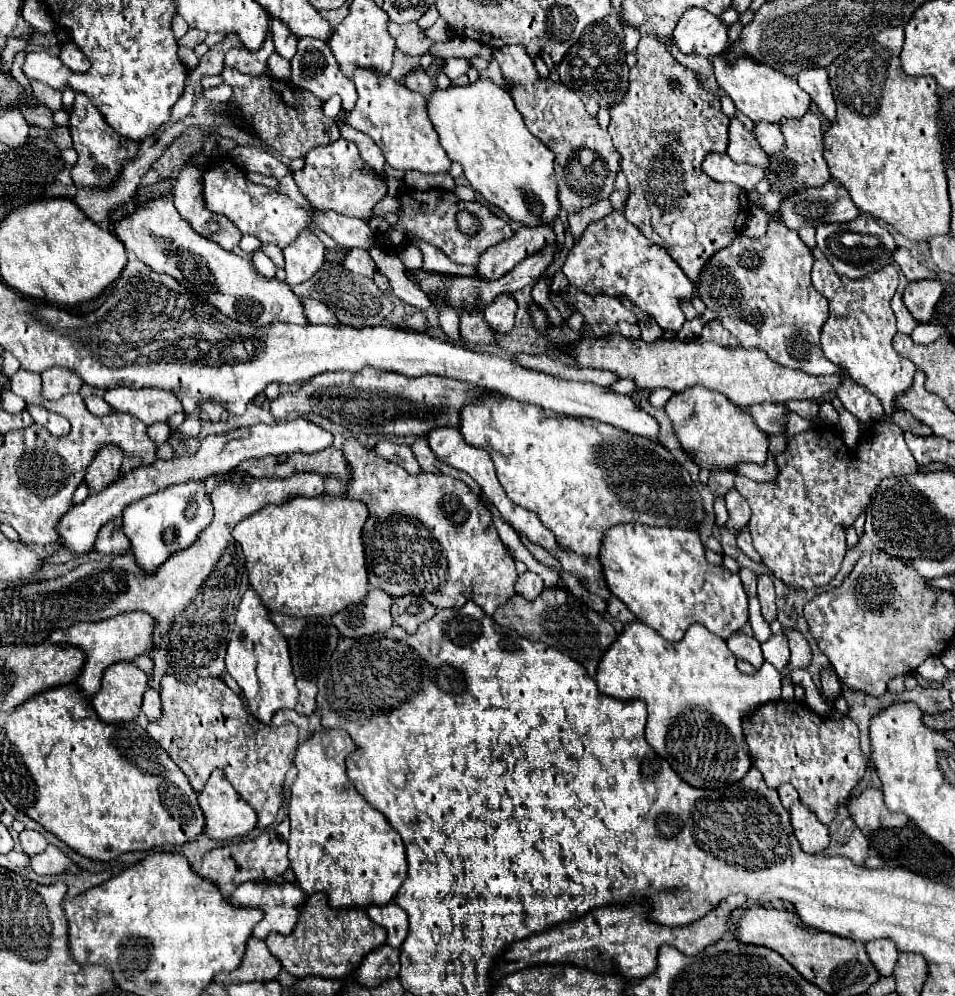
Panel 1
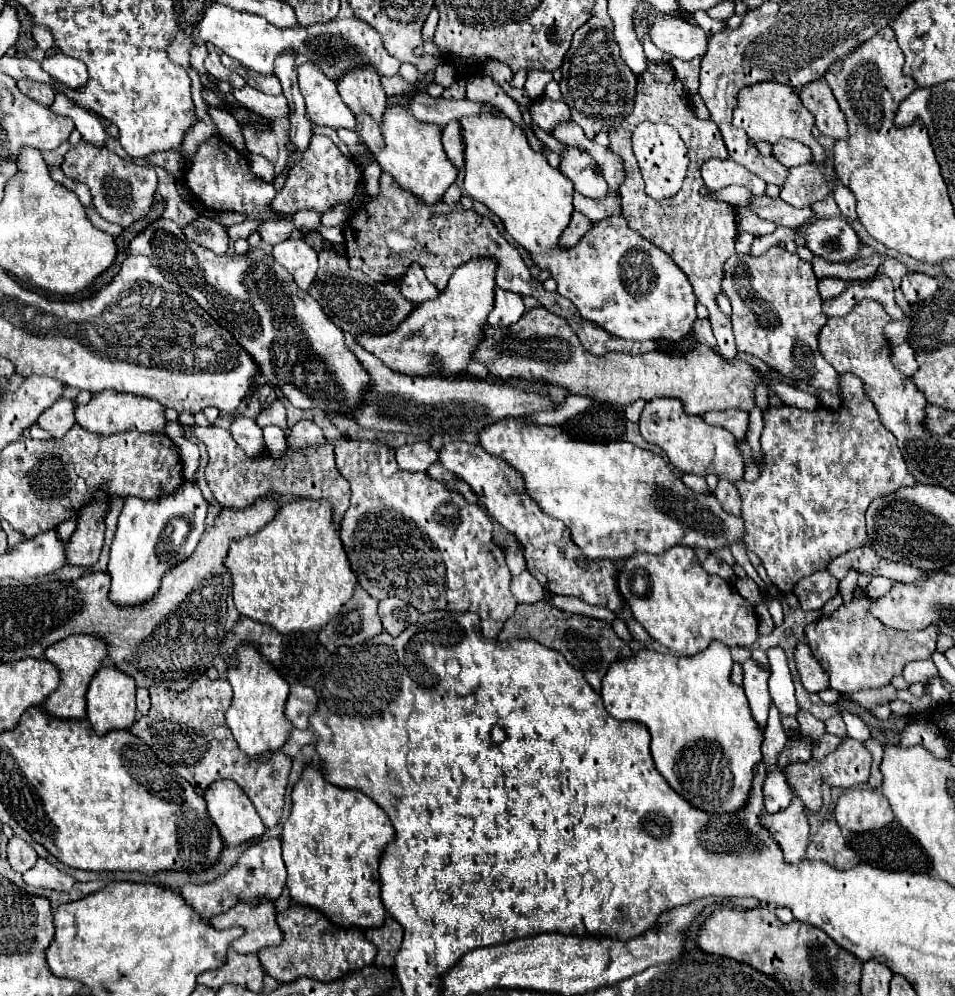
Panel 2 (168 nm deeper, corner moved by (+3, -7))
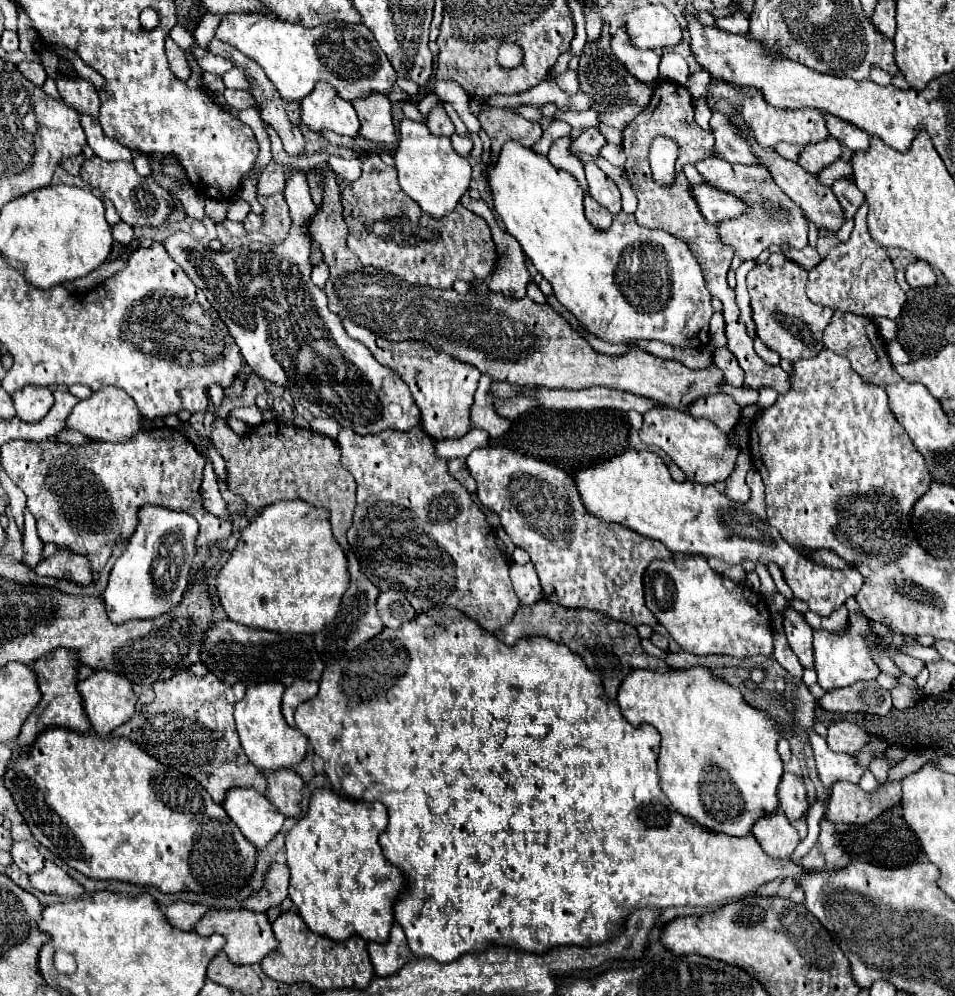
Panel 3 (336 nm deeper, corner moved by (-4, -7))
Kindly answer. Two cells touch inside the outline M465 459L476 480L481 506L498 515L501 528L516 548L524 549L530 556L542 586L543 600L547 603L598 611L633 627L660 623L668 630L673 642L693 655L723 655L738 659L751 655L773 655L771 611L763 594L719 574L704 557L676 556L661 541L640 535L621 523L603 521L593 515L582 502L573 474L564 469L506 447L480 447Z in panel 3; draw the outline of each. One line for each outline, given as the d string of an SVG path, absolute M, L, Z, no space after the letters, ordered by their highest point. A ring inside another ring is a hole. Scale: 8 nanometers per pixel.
M491 446L480 447L479 449L472 451L472 453L465 457L465 459L468 470L472 474L472 477L474 477L474 480L476 480L478 488L477 496L481 501L481 506L486 506L489 511L498 515L501 528L504 528L504 531L510 536L510 539L512 539L516 548L524 549L524 551L530 556L531 562L537 571L540 585L542 586L543 600L547 601L547 603L561 607L571 609L585 608L598 611L599 613L604 613L604 615L608 615L618 621L628 623L633 627L638 627L640 625L655 626L659 624L658 618L655 617L653 611L650 611L650 609L646 607L643 579L646 568L648 568L650 563L654 562L654 560L669 561L677 557L673 551L670 551L670 549L664 545L664 543L640 535L640 533L632 531L632 529L629 529L626 525L621 525L621 523L603 521L600 517L587 511L584 502L582 502L582 496L580 496L580 492L576 487L573 474L570 474L568 471L564 471L564 469L560 469L559 467L554 467L554 465L550 465L550 463L544 463L544 461L534 459L534 457L528 457L521 453L516 453L516 451L512 451L506 447Z
M677 556L673 560L654 560L646 568L643 585L646 607L653 611L669 637L682 650L693 655L723 655L743 659L751 655L771 657L774 653L773 624L767 599L743 583L731 581L715 571L701 556Z

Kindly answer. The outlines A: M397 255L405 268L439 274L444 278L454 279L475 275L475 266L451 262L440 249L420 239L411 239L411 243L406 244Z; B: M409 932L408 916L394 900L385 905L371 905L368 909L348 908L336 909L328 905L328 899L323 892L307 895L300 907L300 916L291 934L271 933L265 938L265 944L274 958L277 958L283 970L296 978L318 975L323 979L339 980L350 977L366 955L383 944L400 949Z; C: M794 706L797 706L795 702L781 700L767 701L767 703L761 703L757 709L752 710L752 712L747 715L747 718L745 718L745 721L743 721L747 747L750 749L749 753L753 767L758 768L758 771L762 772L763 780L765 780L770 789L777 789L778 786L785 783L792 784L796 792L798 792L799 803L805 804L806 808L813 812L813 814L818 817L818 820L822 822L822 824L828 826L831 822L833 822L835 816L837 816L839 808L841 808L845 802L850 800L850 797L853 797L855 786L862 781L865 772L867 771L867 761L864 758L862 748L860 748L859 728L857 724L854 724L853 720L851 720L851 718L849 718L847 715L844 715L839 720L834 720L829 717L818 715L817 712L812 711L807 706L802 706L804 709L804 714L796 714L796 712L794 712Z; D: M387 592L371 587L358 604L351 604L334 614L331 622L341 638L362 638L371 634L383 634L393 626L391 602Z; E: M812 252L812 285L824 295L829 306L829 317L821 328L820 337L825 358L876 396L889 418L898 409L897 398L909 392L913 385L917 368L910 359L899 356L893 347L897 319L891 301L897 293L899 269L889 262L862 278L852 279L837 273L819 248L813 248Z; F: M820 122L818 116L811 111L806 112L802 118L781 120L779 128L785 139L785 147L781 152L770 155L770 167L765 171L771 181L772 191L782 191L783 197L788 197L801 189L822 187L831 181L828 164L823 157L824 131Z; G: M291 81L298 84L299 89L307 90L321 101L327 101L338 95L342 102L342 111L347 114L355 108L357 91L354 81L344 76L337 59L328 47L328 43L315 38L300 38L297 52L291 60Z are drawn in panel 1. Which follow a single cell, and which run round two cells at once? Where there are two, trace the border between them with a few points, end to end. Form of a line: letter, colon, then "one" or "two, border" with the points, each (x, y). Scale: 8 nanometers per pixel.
A: two, border (411, 243), (413, 242), (422, 254), (420, 269)
B: two, border (366, 909), (367, 916), (385, 930), (385, 943)
C: one
D: one
E: one
F: one
G: one

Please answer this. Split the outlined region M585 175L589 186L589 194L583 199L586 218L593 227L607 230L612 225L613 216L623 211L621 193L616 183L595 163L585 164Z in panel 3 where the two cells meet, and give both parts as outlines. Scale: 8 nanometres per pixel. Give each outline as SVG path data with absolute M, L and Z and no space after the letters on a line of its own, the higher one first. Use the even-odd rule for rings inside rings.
M595 163L585 164L585 175L589 186L589 195L592 195L597 203L608 209L612 216L616 216L622 210L621 193L616 183L607 177Z
M585 194L583 202L584 212L589 223L601 230L609 229L613 222L613 216L610 211L602 207L600 203L597 203L592 195Z

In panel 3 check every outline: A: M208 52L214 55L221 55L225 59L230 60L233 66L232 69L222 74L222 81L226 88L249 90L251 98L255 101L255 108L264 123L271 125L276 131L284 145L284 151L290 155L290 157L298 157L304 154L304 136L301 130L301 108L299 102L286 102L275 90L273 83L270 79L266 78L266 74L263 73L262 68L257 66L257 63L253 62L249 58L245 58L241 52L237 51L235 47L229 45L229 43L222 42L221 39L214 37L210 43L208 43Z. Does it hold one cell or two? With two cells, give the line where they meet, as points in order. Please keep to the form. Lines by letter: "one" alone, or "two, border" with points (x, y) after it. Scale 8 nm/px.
A: two, border (233, 66), (238, 67), (243, 73), (248, 88)

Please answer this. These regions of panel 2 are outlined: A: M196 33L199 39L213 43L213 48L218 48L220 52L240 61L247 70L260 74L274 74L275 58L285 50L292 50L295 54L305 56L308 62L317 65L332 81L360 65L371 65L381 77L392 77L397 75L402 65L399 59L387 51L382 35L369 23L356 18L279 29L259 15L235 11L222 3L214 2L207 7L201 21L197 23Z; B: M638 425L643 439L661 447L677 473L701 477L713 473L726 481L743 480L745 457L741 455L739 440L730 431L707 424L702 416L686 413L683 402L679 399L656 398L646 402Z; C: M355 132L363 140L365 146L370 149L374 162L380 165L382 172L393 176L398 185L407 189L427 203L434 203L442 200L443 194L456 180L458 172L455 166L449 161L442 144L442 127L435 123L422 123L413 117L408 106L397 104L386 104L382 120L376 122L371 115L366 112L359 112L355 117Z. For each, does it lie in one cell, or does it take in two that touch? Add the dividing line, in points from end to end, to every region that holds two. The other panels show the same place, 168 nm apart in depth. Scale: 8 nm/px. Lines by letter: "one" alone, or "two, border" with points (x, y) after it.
A: one
B: one
C: one

